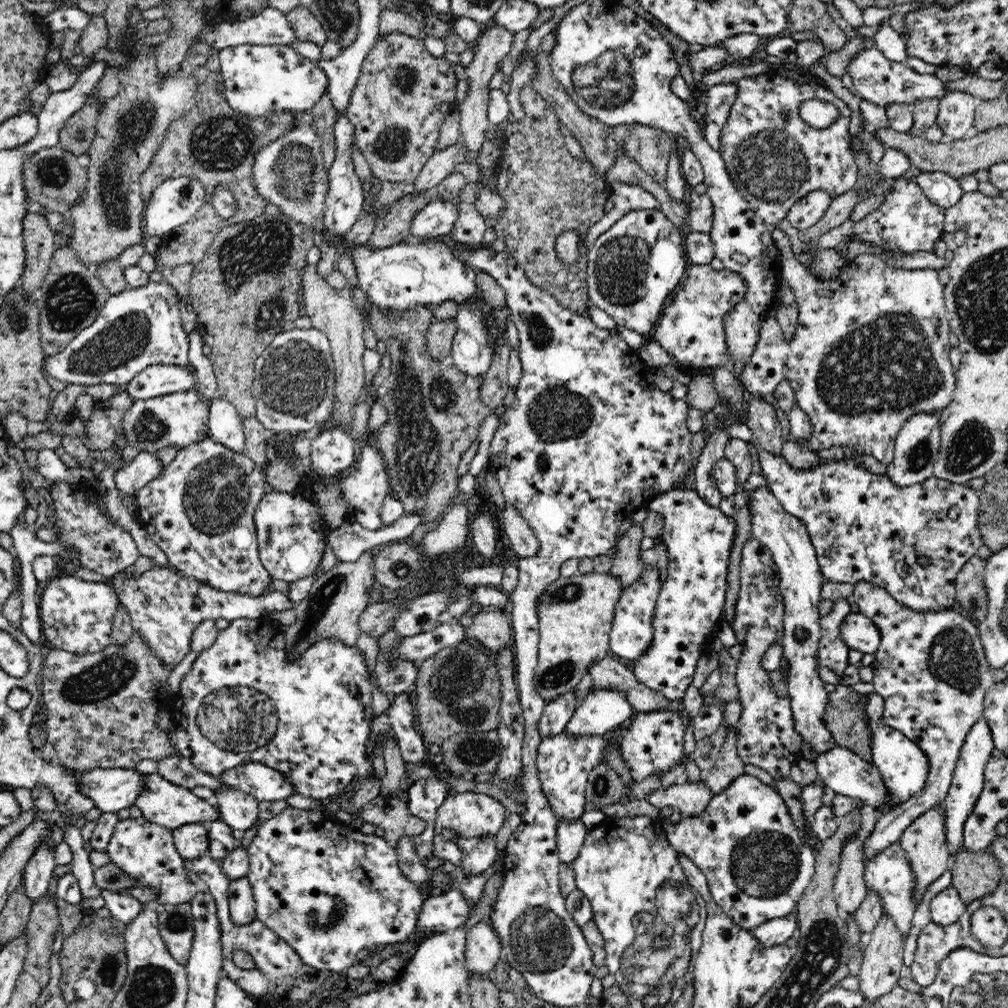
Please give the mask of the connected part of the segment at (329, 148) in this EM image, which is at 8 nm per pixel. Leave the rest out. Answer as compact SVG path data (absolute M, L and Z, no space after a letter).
M327 90L321 100L311 109L310 113L314 115L316 131L322 139L322 151L324 151L325 167L330 168L336 158L336 133L334 125L336 121L342 118L342 115L336 111L332 99L330 99L330 90Z

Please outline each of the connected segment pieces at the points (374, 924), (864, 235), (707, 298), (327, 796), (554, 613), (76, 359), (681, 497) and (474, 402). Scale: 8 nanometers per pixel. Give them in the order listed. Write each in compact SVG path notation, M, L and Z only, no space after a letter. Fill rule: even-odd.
M288 805L281 812L260 826L258 834L254 836L247 846L249 855L249 871L247 878L253 888L255 900L256 919L262 921L272 932L275 932L280 939L286 941L298 953L304 964L319 970L330 970L334 973L343 973L346 968L358 962L356 954L361 950L372 951L383 945L402 943L414 931L413 923L420 911L423 900L427 894L422 890L423 883L414 884L405 874L402 874L398 866L398 856L394 846L377 835L362 834L361 830L354 828L351 824L343 824L337 818L332 818L329 813L321 810L302 810L292 808Z
M895 180L886 202L856 223L851 238L867 240L875 247L883 246L895 252L930 252L944 231L945 209L933 204L913 180Z
M688 264L679 288L662 309L662 314L660 314L649 338L656 341L671 357L670 359L672 359L674 367L686 369L686 372L690 374L690 380L702 371L729 366L732 356L727 345L725 316L732 307L735 307L745 299L747 290L748 285L738 272L728 270L727 268L715 270L709 264Z
M262 616L256 619L240 618L229 622L229 626L219 632L214 644L205 651L197 653L196 660L192 662L190 670L182 676L180 691L174 696L177 698L176 708L170 712L175 731L174 745L178 754L190 760L190 763L198 771L212 777L220 776L223 772L236 768L238 765L249 762L262 763L274 770L281 772L290 787L294 787L294 793L300 796L319 800L320 802L333 800L339 792L342 792L356 776L367 778L372 775L372 763L368 763L366 754L366 740L372 728L372 692L371 673L367 667L363 652L354 644L344 644L339 638L322 638L310 648L306 648L300 656L291 660L285 651L284 638L286 629L270 616Z
M595 571L586 576L575 573L575 576L570 576L570 578L558 578L543 589L538 603L536 603L539 621L539 648L535 684L538 695L546 703L554 702L574 691L588 675L589 668L596 661L608 657L614 610L623 590L618 578L609 576L609 574L597 574Z
M162 279L110 295L96 320L83 328L62 354L48 357L45 367L54 378L69 384L94 386L106 382L123 387L146 367L190 364L189 350L189 334L180 321L180 297Z
M691 488L674 489L649 502L648 510L663 516L660 538L670 554L668 578L661 586L654 616L652 646L634 664L633 673L642 685L664 695L671 702L684 697L696 662L708 650L704 638L716 635L726 595L732 540L736 536L734 518L710 506Z
M370 304L368 325L378 340L385 342L391 361L391 372L384 381L387 393L376 398L386 409L386 422L376 430L374 441L385 460L386 472L389 476L391 495L401 500L405 512L421 512L425 522L438 518L450 504L451 498L458 487L456 468L460 457L477 439L479 428L491 408L482 402L480 387L483 377L470 376L462 372L456 365L447 367L440 360L434 359L426 350L427 332L436 320L432 307L418 304L410 310L382 310Z

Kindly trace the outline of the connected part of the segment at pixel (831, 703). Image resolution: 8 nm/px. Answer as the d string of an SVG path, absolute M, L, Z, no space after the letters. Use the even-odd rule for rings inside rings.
M842 684L829 693L823 716L824 724L833 734L836 744L850 749L866 762L872 763L872 731L865 706L872 694L858 694Z

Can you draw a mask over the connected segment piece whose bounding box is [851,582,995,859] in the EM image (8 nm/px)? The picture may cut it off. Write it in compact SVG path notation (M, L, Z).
M861 582L855 586L851 602L858 605L859 613L870 618L880 632L880 644L874 652L874 661L870 667L873 671L871 683L874 685L874 692L883 699L884 723L914 741L926 753L929 766L925 786L919 793L890 812L878 815L874 831L870 838L863 842L865 857L872 859L890 844L898 842L904 830L920 814L934 808L938 802L946 798L966 735L983 717L986 692L995 684L995 669L985 657L977 622L970 619L957 606L937 612L914 611L913 608L907 608L896 601L884 588L868 582Z

